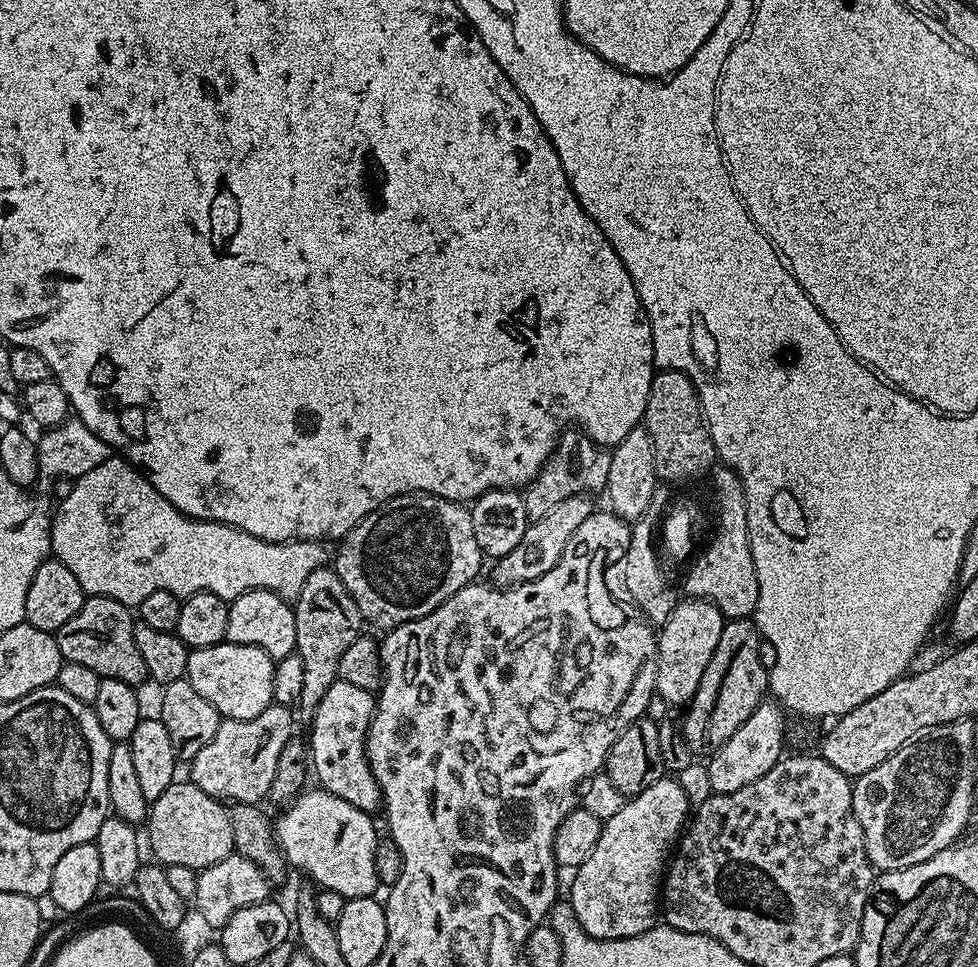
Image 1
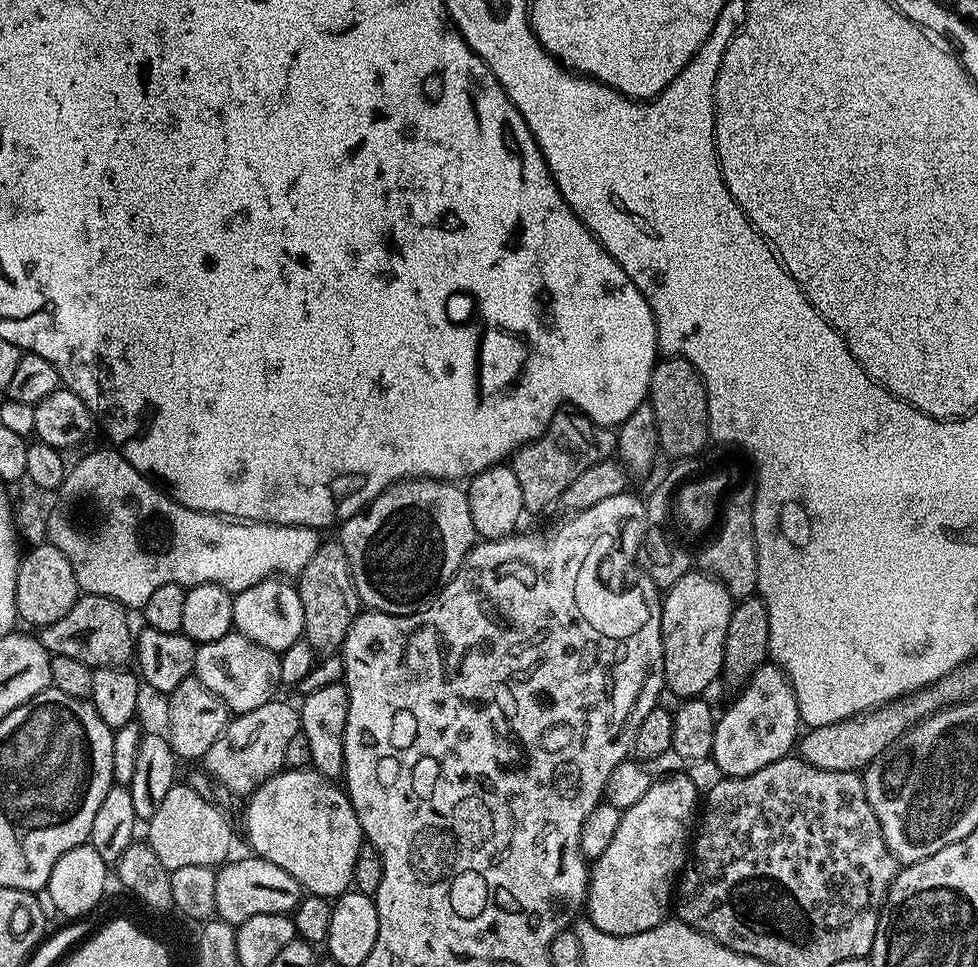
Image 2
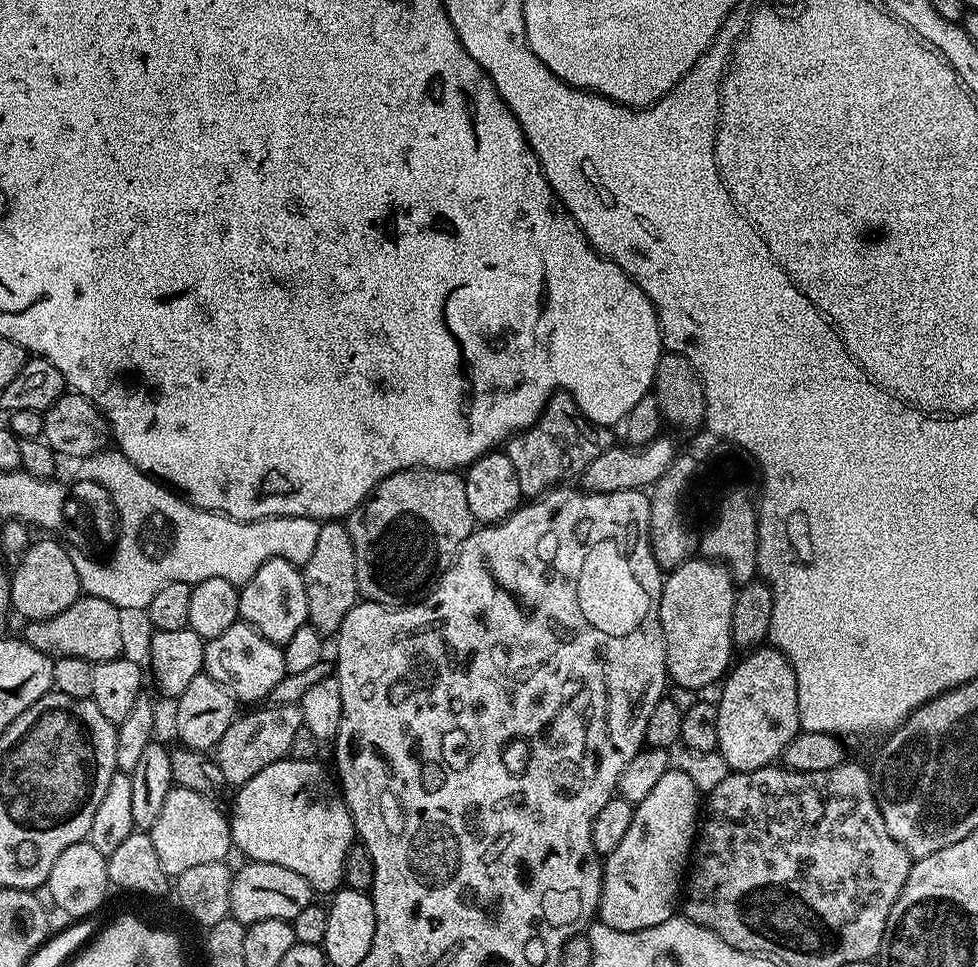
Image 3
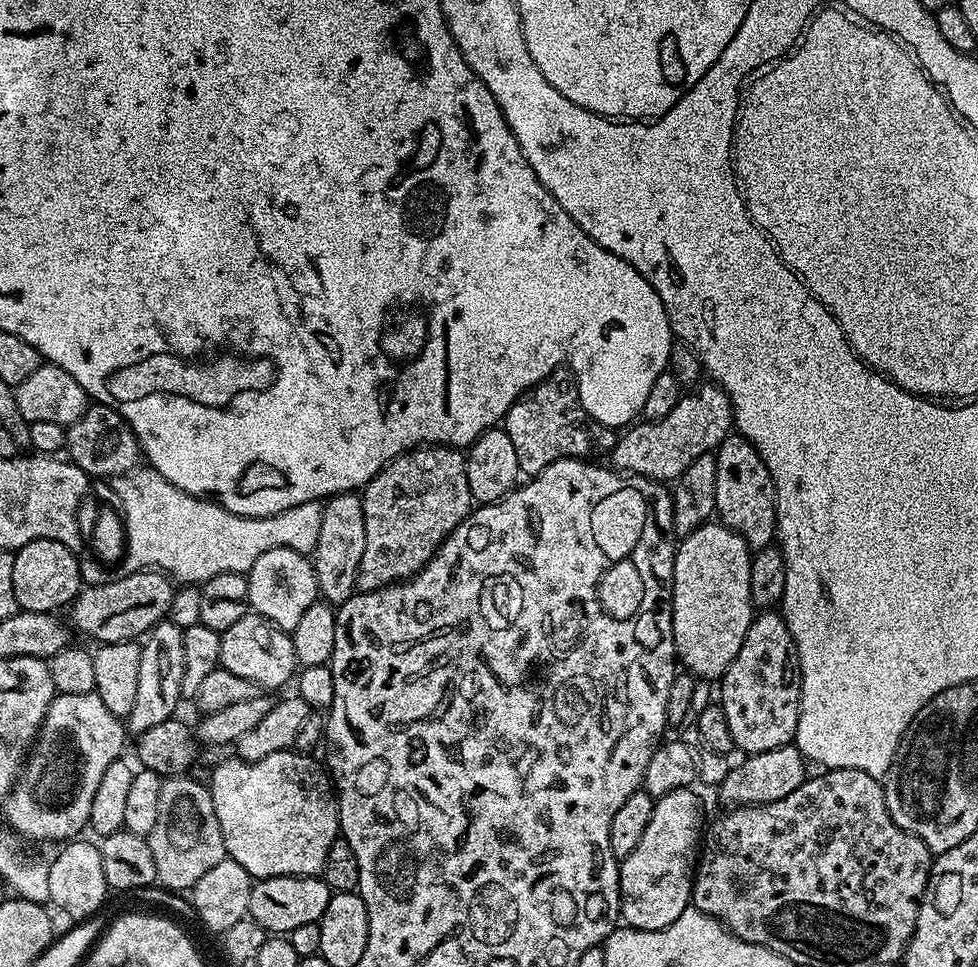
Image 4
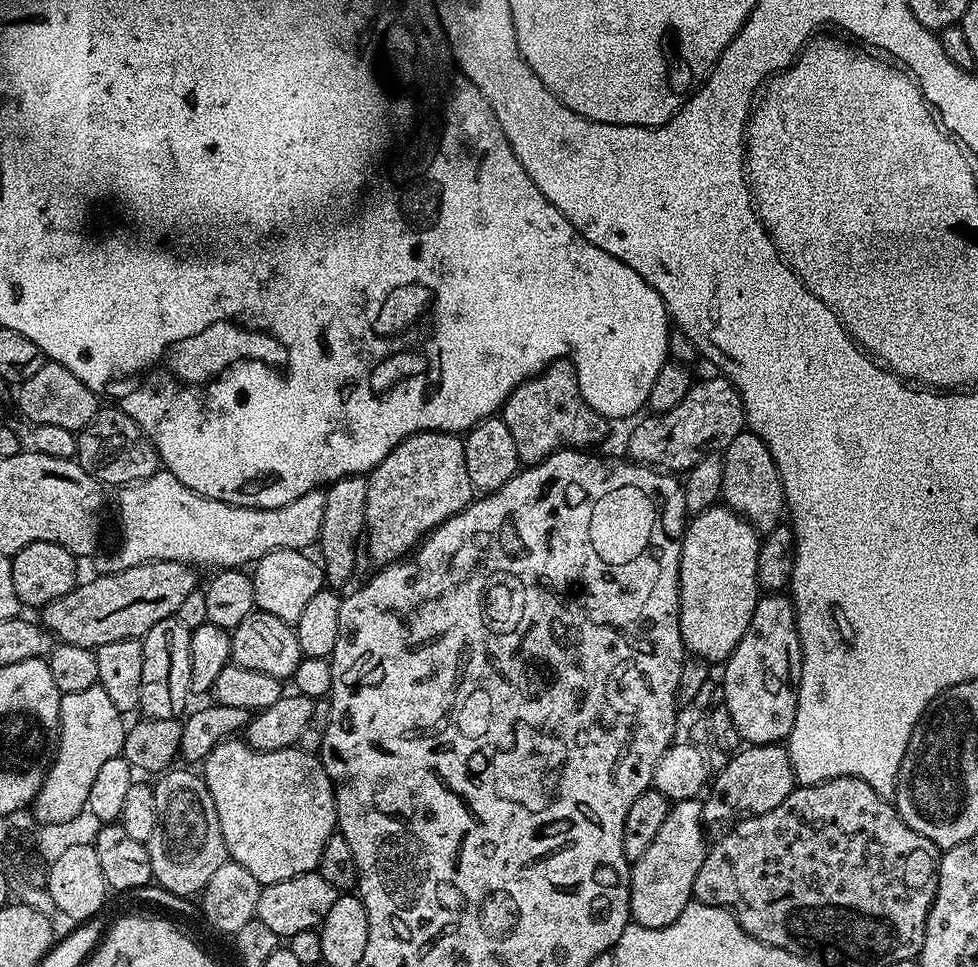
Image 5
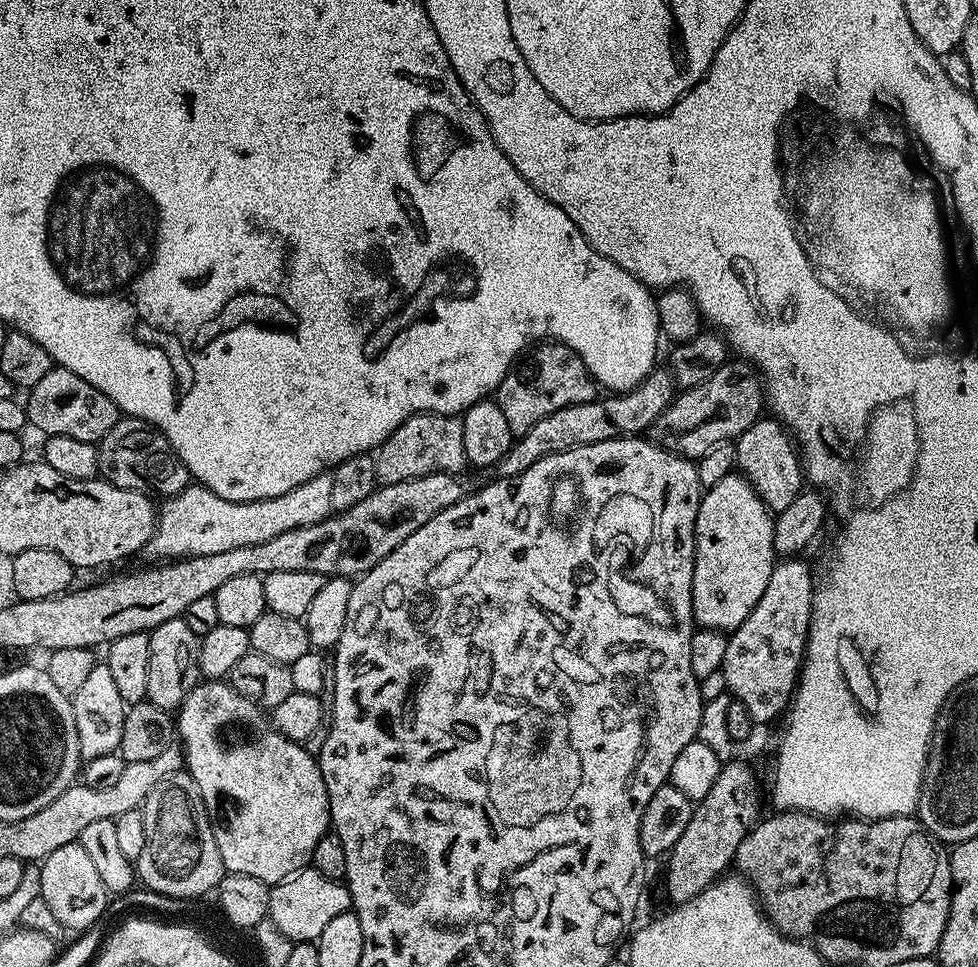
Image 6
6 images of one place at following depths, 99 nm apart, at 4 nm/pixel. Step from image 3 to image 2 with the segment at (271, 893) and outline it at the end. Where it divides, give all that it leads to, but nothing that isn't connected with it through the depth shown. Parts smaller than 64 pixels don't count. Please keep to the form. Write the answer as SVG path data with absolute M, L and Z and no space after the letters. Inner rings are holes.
M248 854L245 860L229 859L217 871L214 882L215 915L228 924L239 926L246 922L246 918L254 918L254 914L291 913L300 903L301 895L300 883L290 874L286 874L282 866L274 866L274 862Z

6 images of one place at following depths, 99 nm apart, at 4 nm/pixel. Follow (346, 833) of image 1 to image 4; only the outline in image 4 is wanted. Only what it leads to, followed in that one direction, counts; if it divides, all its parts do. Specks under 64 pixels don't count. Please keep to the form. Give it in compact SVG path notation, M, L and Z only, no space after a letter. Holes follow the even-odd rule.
M295 750L270 754L261 760L245 762L239 758L224 760L212 772L212 784L210 791L214 810L218 814L218 826L222 830L224 839L224 851L238 866L242 866L248 871L248 875L253 878L263 878L266 876L315 876L319 877L324 869L328 867L328 855L330 854L334 842L340 836L340 806L338 803L338 793L330 779L329 773L320 769L320 764L308 754L301 754Z

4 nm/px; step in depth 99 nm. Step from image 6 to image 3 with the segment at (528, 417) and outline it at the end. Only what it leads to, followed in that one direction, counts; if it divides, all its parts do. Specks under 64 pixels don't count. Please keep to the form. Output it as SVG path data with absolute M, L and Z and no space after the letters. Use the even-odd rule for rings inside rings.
M563 390L553 392L548 400L548 407L540 413L536 423L531 428L525 428L513 435L507 441L506 451L510 462L514 462L514 472L518 474L518 486L521 497L539 498L545 492L557 487L567 476L579 477L598 454L610 450L614 446L614 432L609 425L593 424L583 412L580 411L578 402L570 393Z

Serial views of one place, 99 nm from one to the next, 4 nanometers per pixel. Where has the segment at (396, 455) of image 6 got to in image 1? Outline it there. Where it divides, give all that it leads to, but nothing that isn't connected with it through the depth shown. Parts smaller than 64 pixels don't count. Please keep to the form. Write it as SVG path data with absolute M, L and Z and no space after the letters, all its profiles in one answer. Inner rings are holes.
M414 492L407 496L396 496L394 499L388 500L370 514L366 514L366 518L359 520L339 541L338 547L340 549L334 552L334 567L338 578L342 578L342 586L346 586L350 598L354 598L360 611L361 621L365 625L373 624L374 627L380 628L379 630L396 628L399 624L405 624L430 614L438 606L442 606L442 602L446 602L455 592L473 583L479 577L476 575L480 572L480 563L485 563L486 560L484 553L478 546L478 538L474 538L474 522L471 511L463 503L447 500L441 496L432 496L429 492Z

